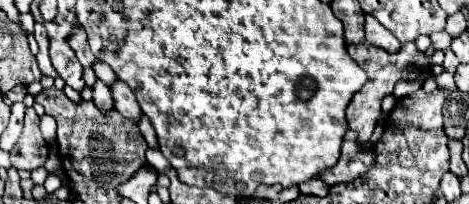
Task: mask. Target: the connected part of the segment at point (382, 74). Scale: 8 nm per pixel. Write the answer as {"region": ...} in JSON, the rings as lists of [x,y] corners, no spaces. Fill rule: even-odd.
{"region":[[[358,44],[358,46],[348,46],[348,54],[350,54],[352,60],[356,60],[356,62],[366,70],[366,74],[368,74],[368,82],[360,88],[360,92],[356,92],[356,96],[350,100],[350,104],[348,104],[348,108],[346,108],[348,128],[350,128],[350,130],[356,130],[360,144],[364,144],[364,142],[370,140],[370,136],[372,136],[372,132],[374,132],[374,128],[376,128],[376,118],[380,116],[380,102],[382,102],[382,98],[388,96],[388,94],[392,94],[394,84],[396,84],[398,80],[402,80],[402,78],[404,78],[404,80],[416,78],[416,76],[420,74],[420,70],[428,64],[428,58],[426,58],[424,54],[420,54],[418,50],[410,52],[412,58],[414,58],[414,62],[412,62],[410,66],[406,66],[406,68],[412,70],[412,72],[404,72],[404,70],[402,70],[402,48],[400,48],[400,52],[396,52],[396,54],[388,54],[388,52],[380,50],[380,48],[374,48],[374,46],[368,46],[368,44]]]}

